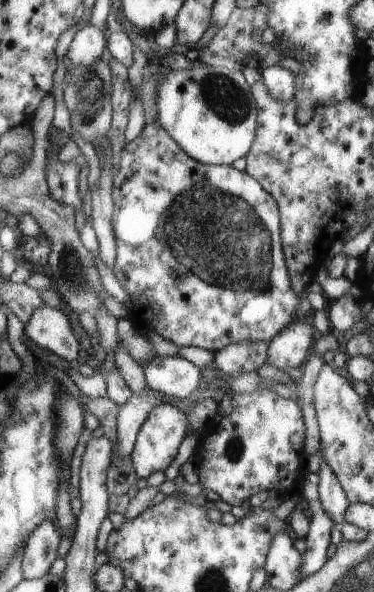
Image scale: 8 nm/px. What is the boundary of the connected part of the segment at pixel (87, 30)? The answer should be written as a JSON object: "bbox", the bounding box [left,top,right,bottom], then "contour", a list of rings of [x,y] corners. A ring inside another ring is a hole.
{"bbox":[65,24,105,66],"contour":[[[86,24],[74,34],[65,56],[75,66],[89,66],[99,60],[101,52],[104,52],[103,48],[105,48],[105,36],[101,29]]]}

